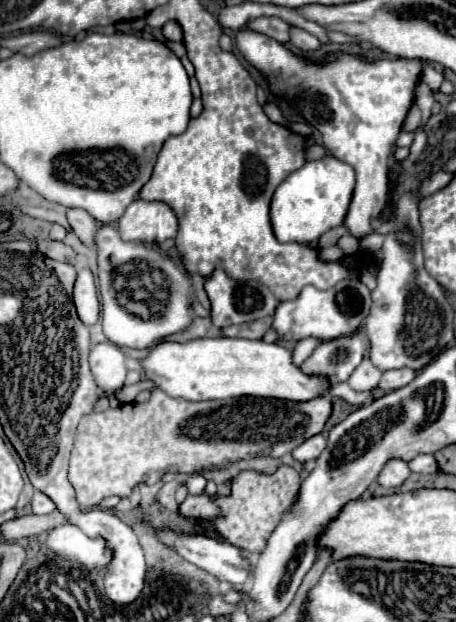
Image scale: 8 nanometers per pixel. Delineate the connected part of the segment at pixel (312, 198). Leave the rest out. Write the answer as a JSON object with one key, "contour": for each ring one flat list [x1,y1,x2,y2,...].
{"contour":[[331,154,305,162,299,170,289,174,273,194,271,224,279,242,317,242,327,230,341,226,353,196,355,172,349,164]]}

